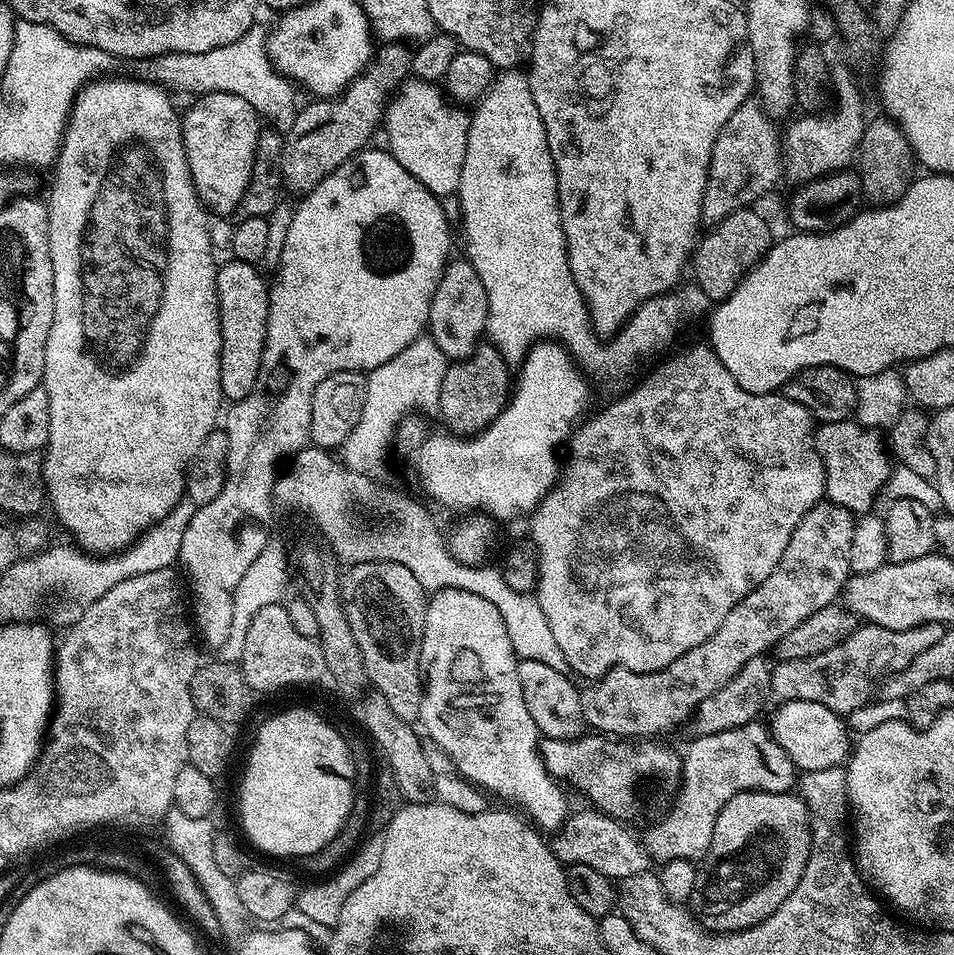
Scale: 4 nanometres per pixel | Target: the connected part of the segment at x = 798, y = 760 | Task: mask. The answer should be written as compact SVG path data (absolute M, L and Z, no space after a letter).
M785 700L770 719L770 731L778 746L790 754L801 773L827 768L839 768L847 761L854 740L850 735L845 717L818 702Z

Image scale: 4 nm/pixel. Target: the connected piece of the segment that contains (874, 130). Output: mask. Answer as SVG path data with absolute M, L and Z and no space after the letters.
M880 114L877 120L869 119L865 123L858 149L858 164L859 160L860 191L863 199L868 199L868 202L876 206L898 202L898 198L906 194L918 172L918 161L912 155L912 147L906 134L895 120L884 114Z

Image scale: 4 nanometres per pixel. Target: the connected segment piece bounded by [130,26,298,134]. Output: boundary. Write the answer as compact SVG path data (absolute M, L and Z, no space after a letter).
M253 26L246 30L246 34L242 34L242 38L238 38L238 42L230 42L230 46L218 46L218 50L206 50L202 54L171 52L165 56L152 56L149 60L133 60L130 68L135 79L159 84L173 93L238 94L238 98L254 106L261 121L267 122L281 133L286 134L290 126L294 126L294 118L298 111L297 89L291 80L272 65L272 60L268 56L268 38L265 29L260 29L260 26Z

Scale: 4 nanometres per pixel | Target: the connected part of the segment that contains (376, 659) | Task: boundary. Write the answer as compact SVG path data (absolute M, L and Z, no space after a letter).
M371 560L369 564L353 564L340 578L340 598L346 610L346 622L350 622L350 630L354 630L354 639L358 642L358 650L362 650L362 662L366 666L371 687L390 702L390 710L398 714L398 718L409 722L420 720L420 707L424 701L424 678L420 670L422 654L422 634L424 619L430 599L429 593L398 562L389 560Z

